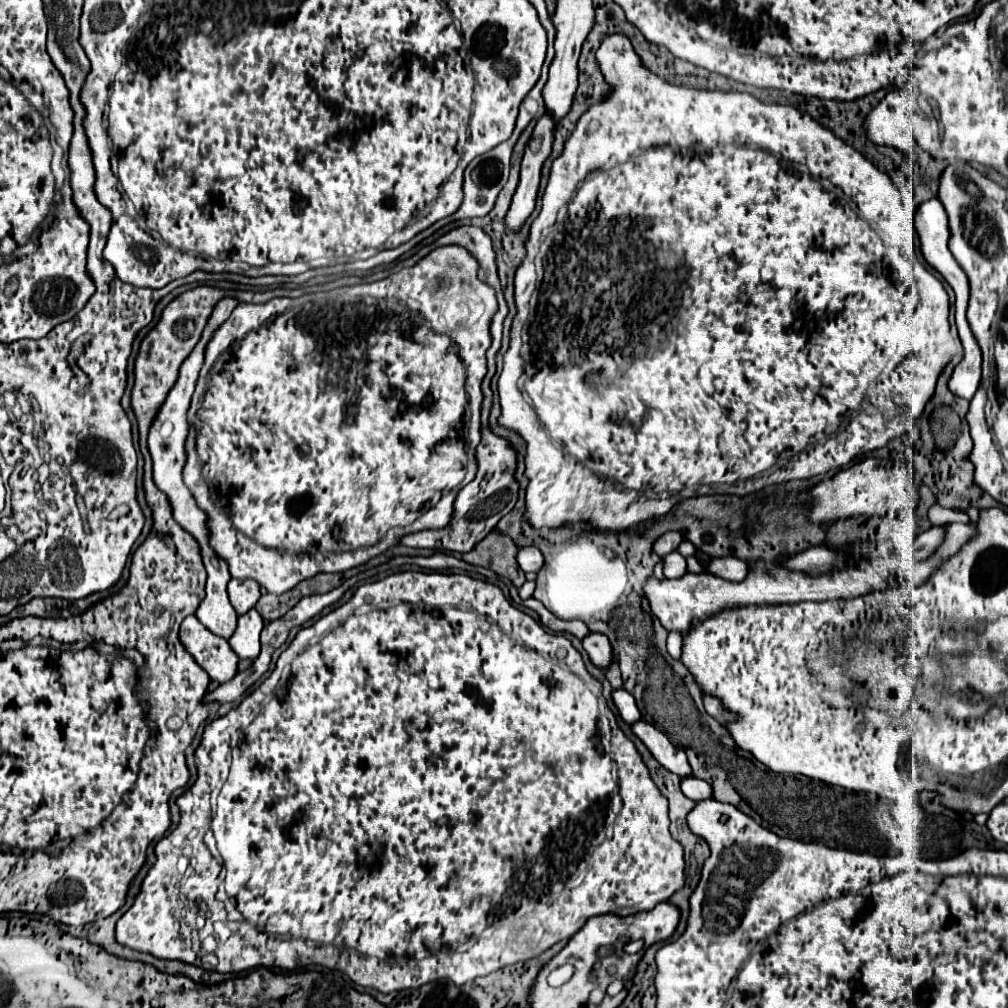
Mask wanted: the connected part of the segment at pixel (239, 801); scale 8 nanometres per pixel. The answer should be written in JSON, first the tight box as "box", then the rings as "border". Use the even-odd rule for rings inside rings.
{"box":[115,570,685,994],"border":[[[409,570],[359,586],[353,598],[341,608],[324,615],[313,626],[299,630],[293,644],[280,655],[273,674],[225,718],[205,728],[203,740],[195,750],[195,766],[198,770],[195,783],[176,800],[182,812],[180,822],[157,842],[155,866],[143,878],[133,906],[119,918],[115,932],[115,940],[121,946],[147,952],[161,960],[179,960],[215,972],[243,972],[257,966],[297,970],[317,964],[345,972],[357,986],[375,988],[385,994],[419,988],[441,978],[463,986],[513,962],[535,958],[559,940],[569,940],[591,916],[631,916],[651,910],[685,884],[683,846],[671,838],[667,798],[651,780],[641,754],[618,726],[616,715],[602,696],[601,682],[587,671],[581,654],[565,636],[547,632],[529,614],[511,606],[499,586],[473,580],[467,574]],[[615,779],[623,804],[615,818],[613,836],[607,838],[601,834],[601,816],[605,812],[601,802],[607,802],[609,792],[615,790]],[[218,794],[217,810],[211,822],[211,798]],[[208,830],[215,834],[223,867],[203,841]],[[222,868],[225,891],[231,898],[225,904],[216,899]],[[230,901],[234,906],[232,917],[225,909]],[[529,920],[537,920],[541,928],[533,938],[527,938]],[[217,922],[225,924],[231,936],[217,936],[213,928]],[[197,938],[201,944],[199,950],[195,950],[193,944]]]}

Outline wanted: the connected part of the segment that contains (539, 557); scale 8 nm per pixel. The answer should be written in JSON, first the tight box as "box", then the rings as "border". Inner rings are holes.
{"box":[517,546,543,572],"border":[[[529,546],[529,548],[521,548],[517,554],[519,566],[523,568],[523,572],[539,572],[543,568],[543,554],[539,552],[539,548]]]}

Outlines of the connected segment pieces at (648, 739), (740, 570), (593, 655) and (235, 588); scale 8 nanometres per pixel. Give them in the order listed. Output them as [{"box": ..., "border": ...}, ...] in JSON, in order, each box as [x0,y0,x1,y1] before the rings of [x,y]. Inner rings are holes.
[{"box":[631,720,693,778],"border":[[[645,720],[635,722],[631,728],[633,728],[635,736],[641,738],[641,742],[649,748],[649,752],[655,756],[655,760],[661,766],[665,766],[669,772],[677,774],[679,778],[693,776],[685,752],[683,750],[677,750],[661,730],[657,730],[655,726],[651,726]]]},{"box":[706,556,749,582],"border":[[[735,556],[710,557],[706,570],[725,580],[739,582],[747,577],[749,566],[747,566],[747,562],[743,562]]]},{"box":[583,634,613,670],"border":[[[603,634],[587,636],[587,638],[583,638],[583,648],[587,650],[591,662],[597,668],[605,670],[605,668],[611,666],[611,662],[613,662],[613,648],[611,648],[607,636],[603,636]]]},{"box":[229,578,261,616],"border":[[[243,578],[243,580],[231,580],[229,582],[229,598],[233,608],[237,610],[237,614],[241,616],[243,612],[251,610],[257,600],[259,600],[261,592],[259,592],[259,584],[251,578]]]}]

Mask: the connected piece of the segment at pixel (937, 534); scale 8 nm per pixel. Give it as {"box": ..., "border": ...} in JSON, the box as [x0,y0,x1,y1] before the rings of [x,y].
{"box":[915,526,943,560],"border":[[[933,526],[927,532],[921,532],[915,540],[915,556],[917,560],[923,560],[935,552],[935,546],[939,546],[943,540],[943,526]]]}

